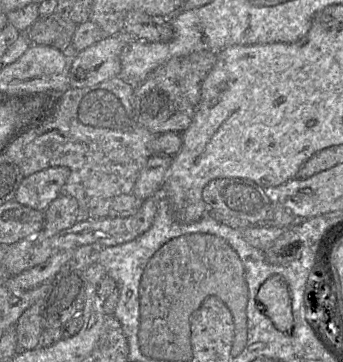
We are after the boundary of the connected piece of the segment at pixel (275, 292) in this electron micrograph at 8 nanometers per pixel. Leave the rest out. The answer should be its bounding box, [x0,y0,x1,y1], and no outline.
[257,275,292,332]

